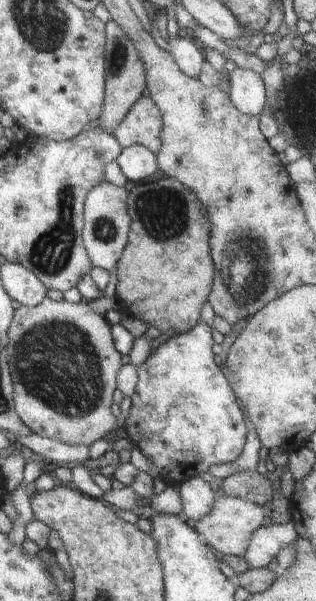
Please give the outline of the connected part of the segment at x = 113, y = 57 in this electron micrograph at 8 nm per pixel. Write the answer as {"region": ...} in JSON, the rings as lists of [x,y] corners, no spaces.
{"region":[[[110,20],[105,24],[105,35],[105,51],[103,54],[106,64],[105,95],[97,125],[107,133],[113,134],[116,127],[124,120],[124,117],[132,108],[132,105],[146,93],[147,74],[138,49],[116,22]]]}

